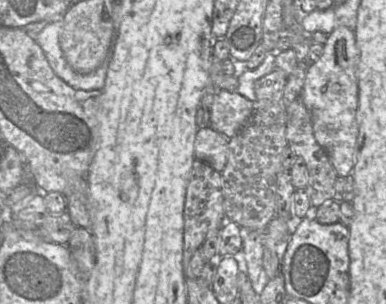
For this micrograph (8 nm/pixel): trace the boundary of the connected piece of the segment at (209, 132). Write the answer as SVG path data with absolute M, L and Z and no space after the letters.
M211 126L198 129L195 137L195 158L222 172L228 158L228 141L227 137Z

